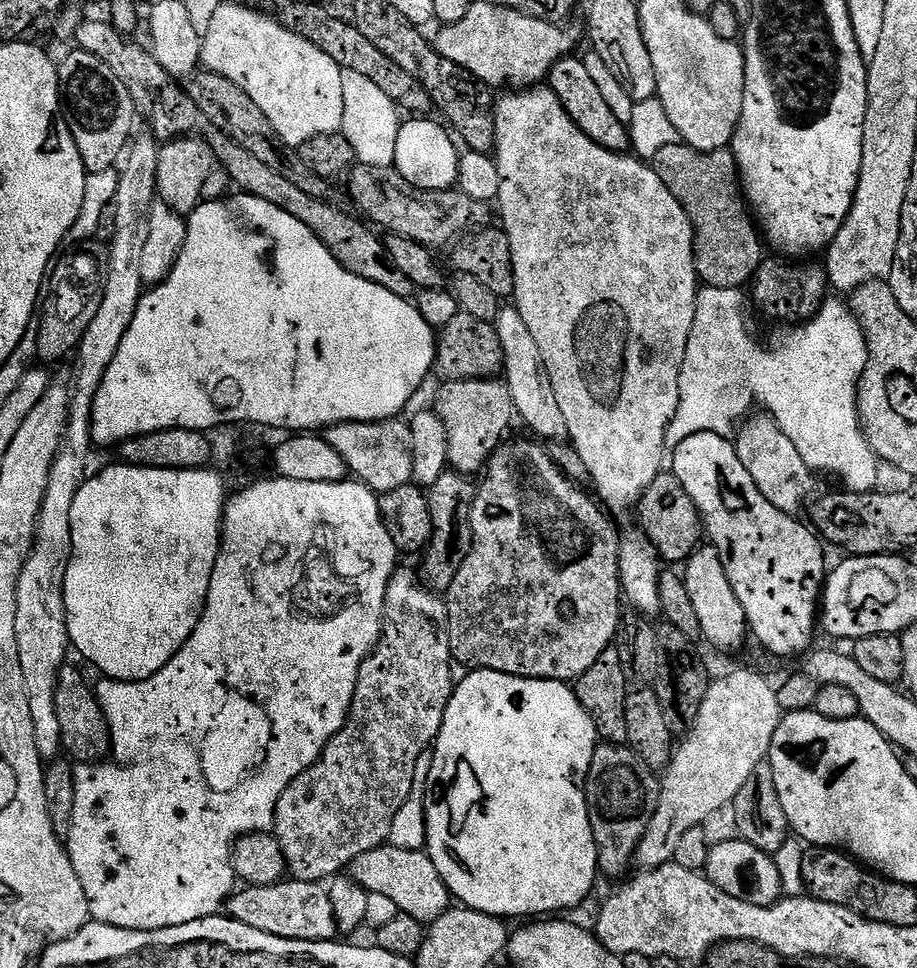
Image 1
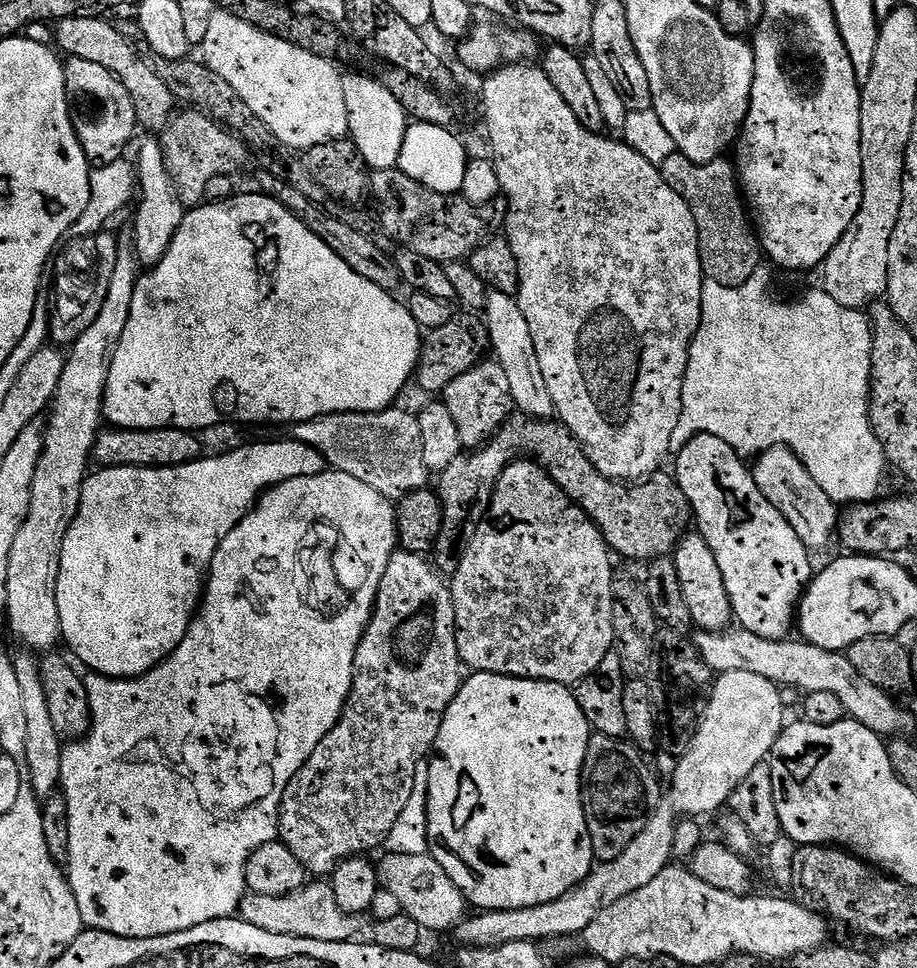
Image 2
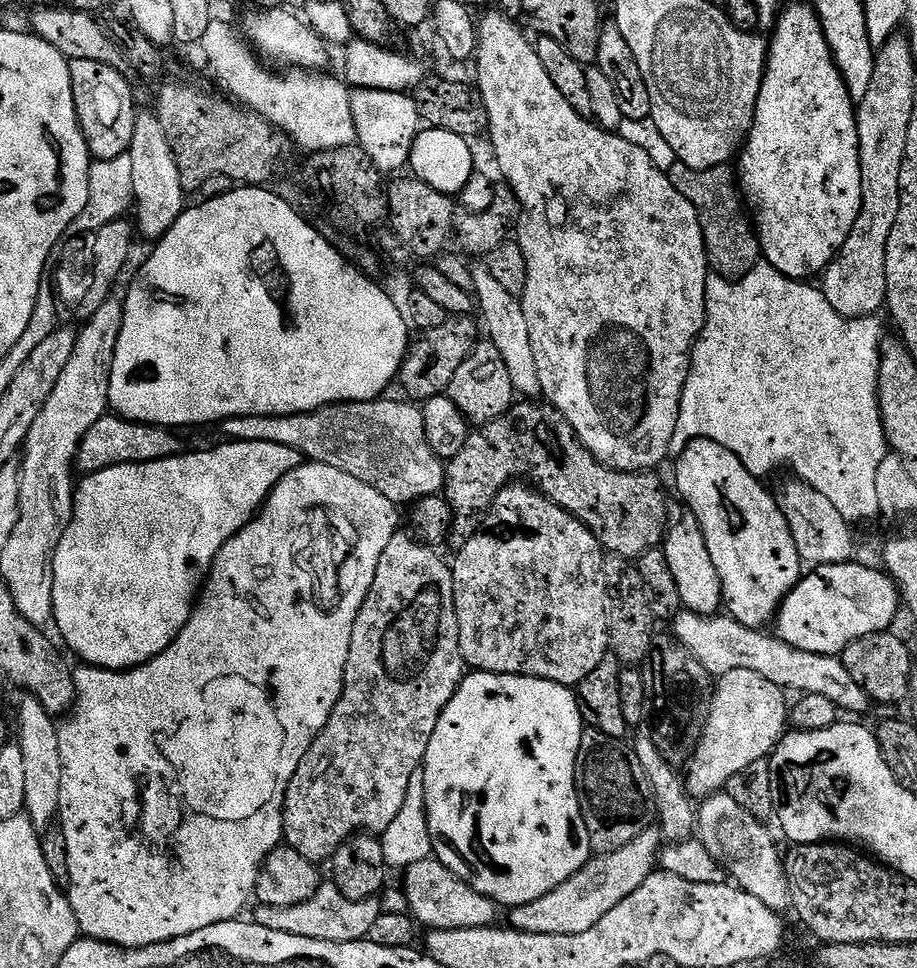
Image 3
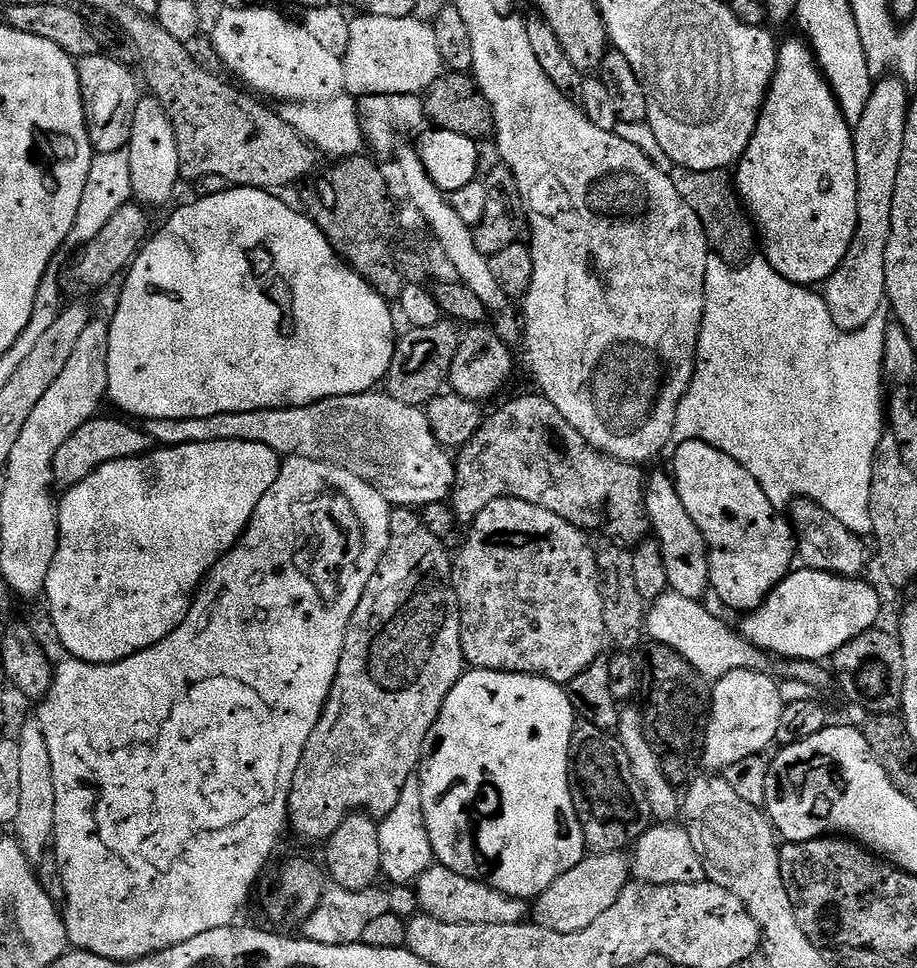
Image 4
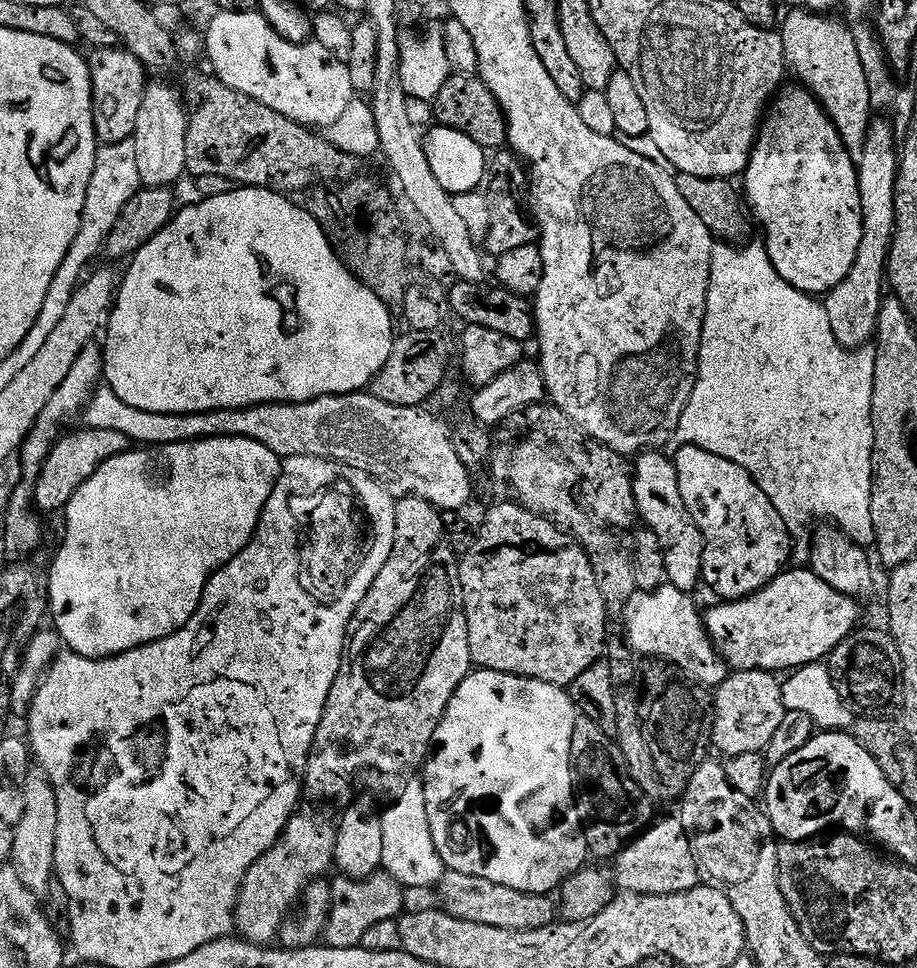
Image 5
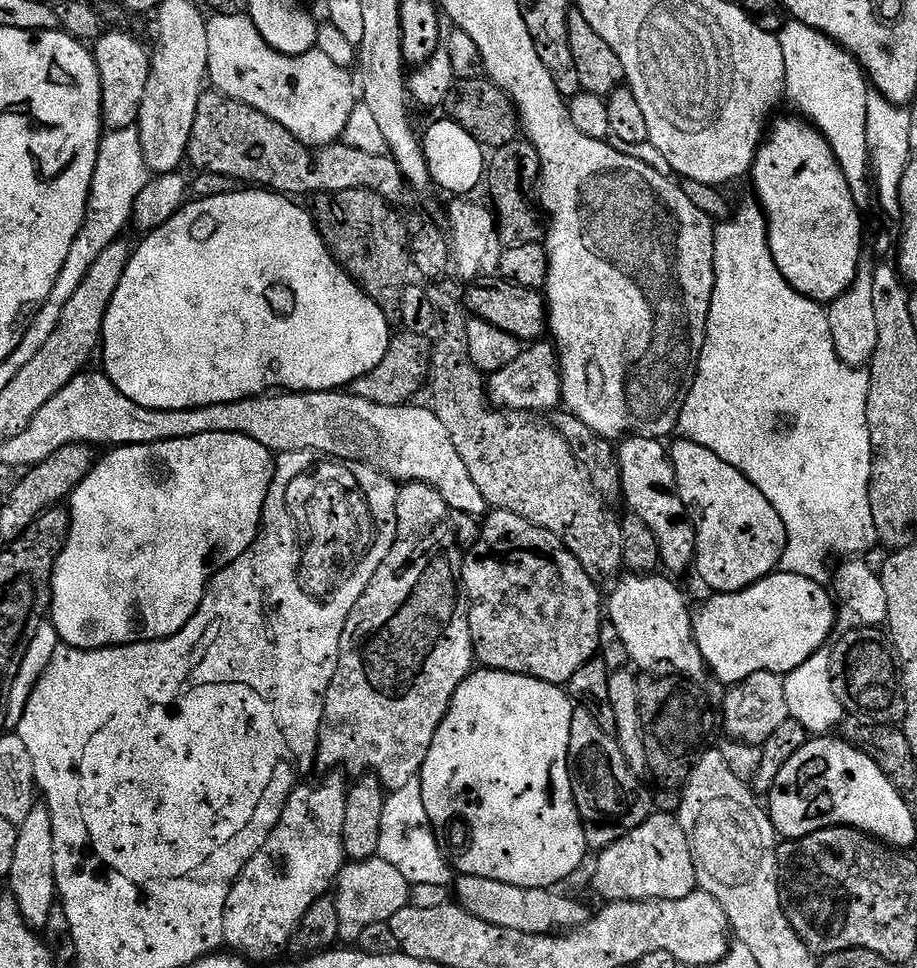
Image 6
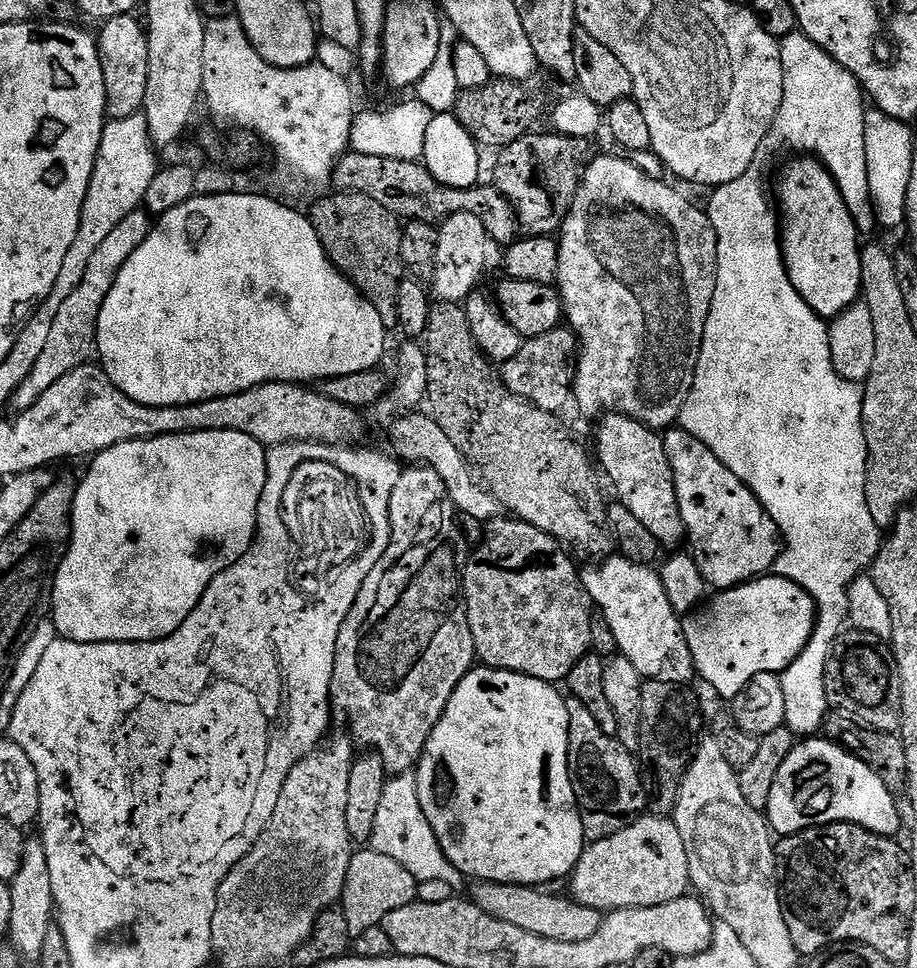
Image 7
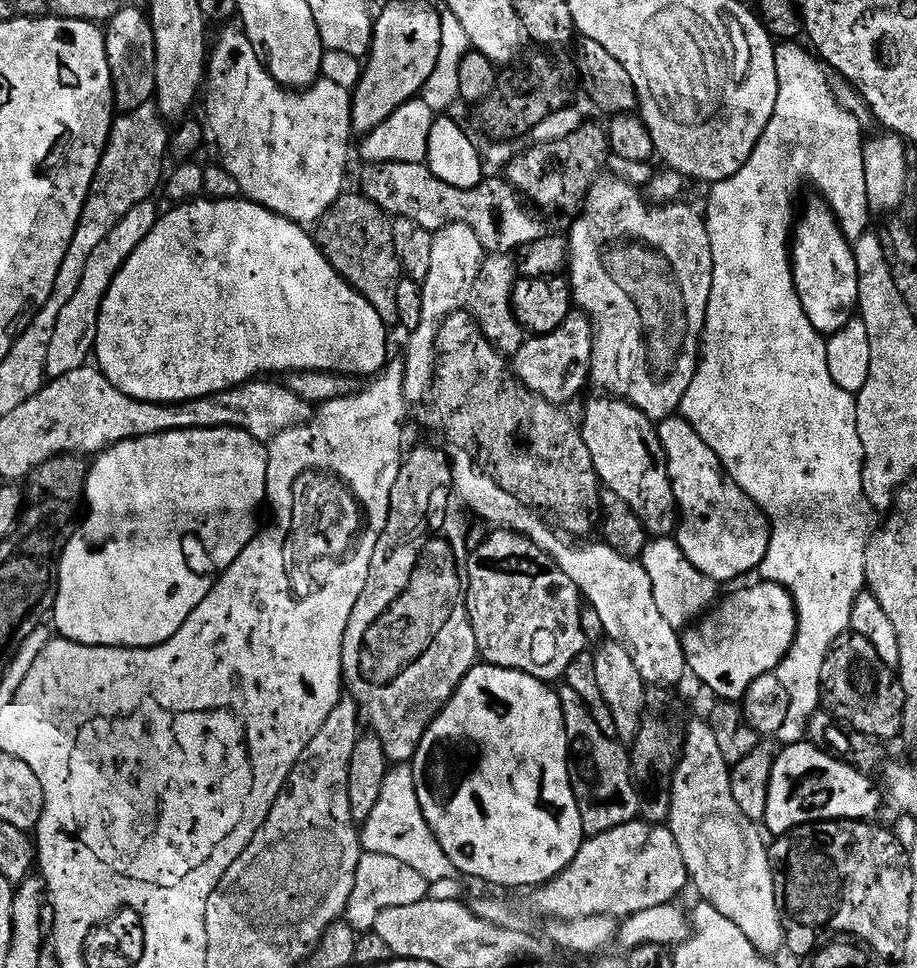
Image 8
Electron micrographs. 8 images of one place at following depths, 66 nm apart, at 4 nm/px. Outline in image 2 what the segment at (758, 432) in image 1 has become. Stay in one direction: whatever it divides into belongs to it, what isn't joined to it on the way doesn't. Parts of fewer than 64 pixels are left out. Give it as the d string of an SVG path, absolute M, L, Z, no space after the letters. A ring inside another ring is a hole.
M782 444L767 448L765 452L755 457L751 469L754 482L758 490L762 490L766 502L770 502L770 506L774 506L774 510L778 510L778 514L782 514L782 518L786 518L786 522L794 526L794 532L805 544L809 546L824 544L828 540L828 532L837 531L837 505L832 503L826 490L822 490L822 486L818 486L818 482L810 478L810 470L806 470L806 466L790 448Z

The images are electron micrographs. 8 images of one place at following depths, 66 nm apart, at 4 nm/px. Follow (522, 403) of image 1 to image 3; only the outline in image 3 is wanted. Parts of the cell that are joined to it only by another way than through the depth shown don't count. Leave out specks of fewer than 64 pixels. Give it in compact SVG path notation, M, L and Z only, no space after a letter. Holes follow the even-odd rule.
M486 266L472 268L474 304L478 309L478 320L487 343L498 346L502 359L506 361L506 370L510 370L510 382L517 393L524 398L536 398L541 395L538 382L538 365L534 359L534 349L530 347L530 326L526 322L526 314L521 297L510 294L490 274Z

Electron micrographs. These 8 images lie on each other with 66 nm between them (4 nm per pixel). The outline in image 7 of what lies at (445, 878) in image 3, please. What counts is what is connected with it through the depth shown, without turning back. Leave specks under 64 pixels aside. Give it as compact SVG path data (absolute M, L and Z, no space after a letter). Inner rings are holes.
M482 880L473 885L470 899L478 906L478 910L502 922L510 922L510 926L518 926L520 930L526 930L543 940L586 942L586 938L594 938L594 934L600 929L601 909L582 906L567 895L551 896L548 890L541 890L536 886L495 884L493 880Z

